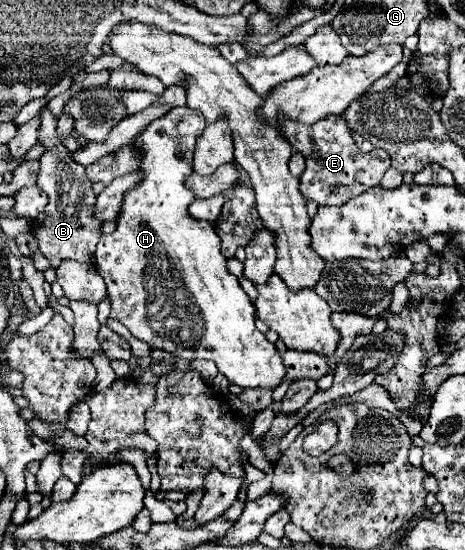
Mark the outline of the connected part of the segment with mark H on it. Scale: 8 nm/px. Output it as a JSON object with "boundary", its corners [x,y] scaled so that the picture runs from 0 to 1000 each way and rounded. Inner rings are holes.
{"boundary":[[[372,195],[346,216],[320,224],[290,253],[286,267],[303,282],[303,329],[265,358],[260,387],[252,391],[247,420],[222,427],[209,442],[204,478],[226,507],[239,540],[239,576],[256,580],[295,616],[320,624],[325,635],[355,635],[376,649],[415,656],[449,653],[471,675],[514,704],[596,704],[613,682],[609,656],[591,627],[548,595],[548,558],[531,533],[514,522],[505,500],[488,489],[488,471],[475,460],[475,435],[462,409],[406,395],[406,373],[419,365],[402,325],[415,315],[415,271],[424,249],[441,235],[437,205],[424,198]]]}

